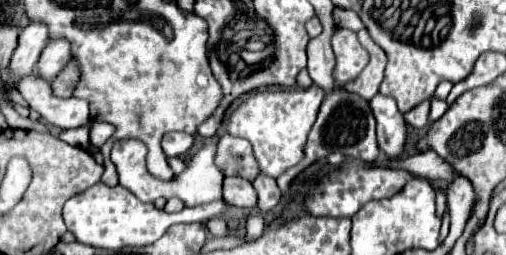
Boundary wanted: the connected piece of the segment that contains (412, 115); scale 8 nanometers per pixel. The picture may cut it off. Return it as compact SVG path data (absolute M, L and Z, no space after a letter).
M427 100L427 102L415 106L413 110L409 110L405 114L405 122L411 124L411 126L415 126L415 128L427 126L429 124L429 104L431 104L431 100Z

